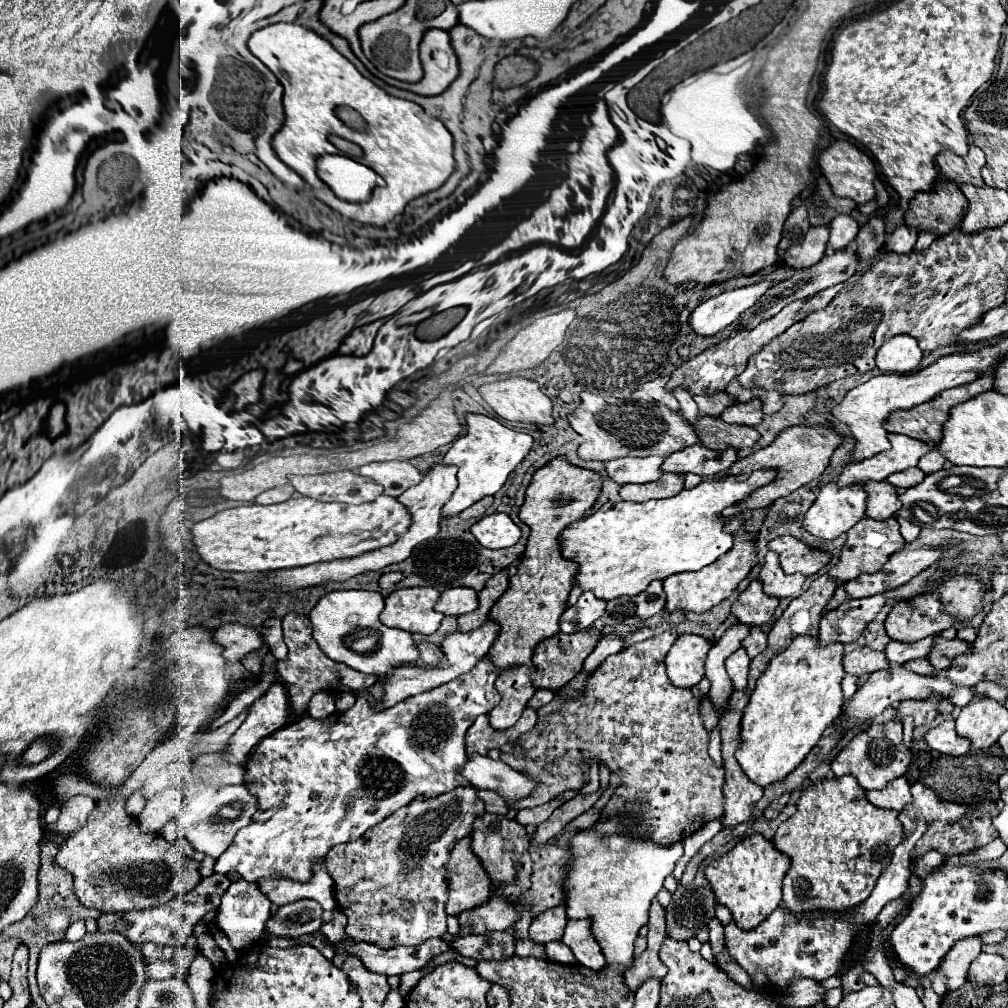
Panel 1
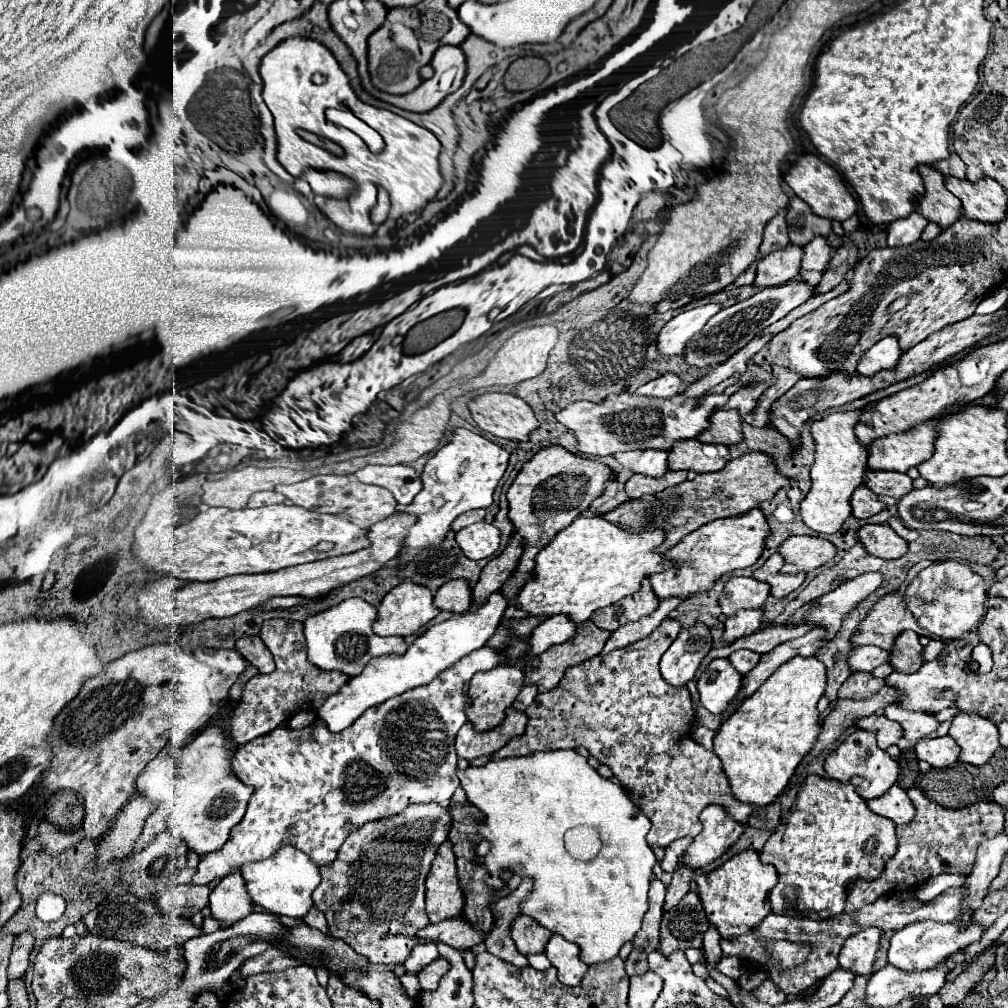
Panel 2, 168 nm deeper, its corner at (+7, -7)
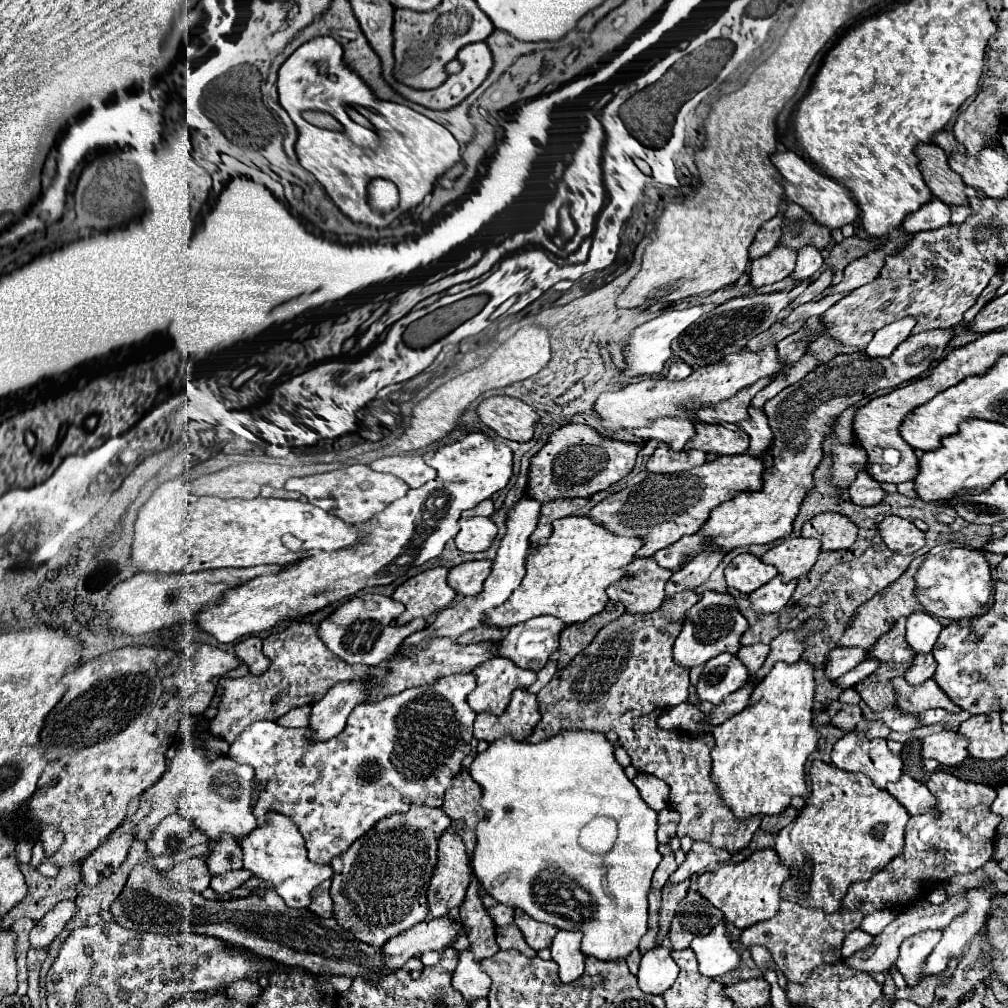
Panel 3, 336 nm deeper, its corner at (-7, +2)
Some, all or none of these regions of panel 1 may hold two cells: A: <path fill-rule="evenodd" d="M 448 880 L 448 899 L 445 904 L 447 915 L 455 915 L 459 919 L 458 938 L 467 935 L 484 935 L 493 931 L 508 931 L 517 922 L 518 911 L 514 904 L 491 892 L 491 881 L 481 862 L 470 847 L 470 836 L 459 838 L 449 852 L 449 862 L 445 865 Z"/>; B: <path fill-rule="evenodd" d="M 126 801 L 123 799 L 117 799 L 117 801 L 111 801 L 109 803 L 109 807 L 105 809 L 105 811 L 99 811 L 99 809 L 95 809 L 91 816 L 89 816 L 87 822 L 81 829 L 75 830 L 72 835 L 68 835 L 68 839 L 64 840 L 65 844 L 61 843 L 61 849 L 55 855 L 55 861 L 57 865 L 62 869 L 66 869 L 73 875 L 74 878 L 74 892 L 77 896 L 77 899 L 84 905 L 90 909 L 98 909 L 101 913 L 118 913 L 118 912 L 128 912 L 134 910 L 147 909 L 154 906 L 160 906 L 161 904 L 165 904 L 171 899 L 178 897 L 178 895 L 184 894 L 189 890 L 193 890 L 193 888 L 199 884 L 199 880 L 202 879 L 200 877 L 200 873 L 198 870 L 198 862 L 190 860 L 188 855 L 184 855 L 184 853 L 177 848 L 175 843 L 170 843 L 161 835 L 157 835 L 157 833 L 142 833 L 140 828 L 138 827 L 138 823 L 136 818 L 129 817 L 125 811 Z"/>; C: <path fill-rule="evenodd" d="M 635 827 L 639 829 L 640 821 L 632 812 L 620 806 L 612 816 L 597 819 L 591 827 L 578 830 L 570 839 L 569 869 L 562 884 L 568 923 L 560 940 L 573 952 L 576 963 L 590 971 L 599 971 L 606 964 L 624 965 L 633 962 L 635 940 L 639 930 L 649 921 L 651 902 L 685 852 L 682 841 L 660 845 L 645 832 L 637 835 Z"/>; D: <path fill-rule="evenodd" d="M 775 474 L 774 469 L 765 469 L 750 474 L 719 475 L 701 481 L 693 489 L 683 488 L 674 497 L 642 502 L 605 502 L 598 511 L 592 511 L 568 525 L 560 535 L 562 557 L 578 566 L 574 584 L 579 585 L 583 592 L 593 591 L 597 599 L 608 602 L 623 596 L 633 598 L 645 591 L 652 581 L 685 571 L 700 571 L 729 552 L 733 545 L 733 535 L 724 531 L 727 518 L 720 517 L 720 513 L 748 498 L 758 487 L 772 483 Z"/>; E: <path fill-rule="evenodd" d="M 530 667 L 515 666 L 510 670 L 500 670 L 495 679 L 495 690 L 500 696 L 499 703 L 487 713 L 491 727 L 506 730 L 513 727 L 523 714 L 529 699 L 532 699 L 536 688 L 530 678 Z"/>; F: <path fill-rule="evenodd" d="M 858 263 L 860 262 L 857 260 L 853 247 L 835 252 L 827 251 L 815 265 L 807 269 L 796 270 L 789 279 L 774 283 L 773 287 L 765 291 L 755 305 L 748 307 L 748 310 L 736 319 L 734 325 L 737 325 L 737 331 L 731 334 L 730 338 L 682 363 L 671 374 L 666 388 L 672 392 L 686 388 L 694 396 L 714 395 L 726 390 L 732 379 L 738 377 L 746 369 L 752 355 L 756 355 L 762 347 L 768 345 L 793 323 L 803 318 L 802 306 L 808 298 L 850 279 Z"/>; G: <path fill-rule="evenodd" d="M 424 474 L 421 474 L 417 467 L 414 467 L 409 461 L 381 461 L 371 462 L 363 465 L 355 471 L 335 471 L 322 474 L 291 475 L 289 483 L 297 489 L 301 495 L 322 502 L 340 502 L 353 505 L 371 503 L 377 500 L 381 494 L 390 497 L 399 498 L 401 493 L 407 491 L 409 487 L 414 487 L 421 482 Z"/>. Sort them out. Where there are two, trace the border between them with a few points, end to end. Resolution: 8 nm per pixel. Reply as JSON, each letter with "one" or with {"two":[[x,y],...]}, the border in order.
{"A":{"two":[[492,894],[485,902],[458,912],[455,915]]},"B":"one","C":{"two":[[568,920],[584,918],[589,921],[590,933],[600,948],[606,963]]},"D":"one","E":"one","F":{"two":[[805,300],[803,298],[793,300],[779,312],[762,320],[752,329],[737,330]]},"G":{"two":[[357,472],[378,482],[383,487],[384,493]]}}

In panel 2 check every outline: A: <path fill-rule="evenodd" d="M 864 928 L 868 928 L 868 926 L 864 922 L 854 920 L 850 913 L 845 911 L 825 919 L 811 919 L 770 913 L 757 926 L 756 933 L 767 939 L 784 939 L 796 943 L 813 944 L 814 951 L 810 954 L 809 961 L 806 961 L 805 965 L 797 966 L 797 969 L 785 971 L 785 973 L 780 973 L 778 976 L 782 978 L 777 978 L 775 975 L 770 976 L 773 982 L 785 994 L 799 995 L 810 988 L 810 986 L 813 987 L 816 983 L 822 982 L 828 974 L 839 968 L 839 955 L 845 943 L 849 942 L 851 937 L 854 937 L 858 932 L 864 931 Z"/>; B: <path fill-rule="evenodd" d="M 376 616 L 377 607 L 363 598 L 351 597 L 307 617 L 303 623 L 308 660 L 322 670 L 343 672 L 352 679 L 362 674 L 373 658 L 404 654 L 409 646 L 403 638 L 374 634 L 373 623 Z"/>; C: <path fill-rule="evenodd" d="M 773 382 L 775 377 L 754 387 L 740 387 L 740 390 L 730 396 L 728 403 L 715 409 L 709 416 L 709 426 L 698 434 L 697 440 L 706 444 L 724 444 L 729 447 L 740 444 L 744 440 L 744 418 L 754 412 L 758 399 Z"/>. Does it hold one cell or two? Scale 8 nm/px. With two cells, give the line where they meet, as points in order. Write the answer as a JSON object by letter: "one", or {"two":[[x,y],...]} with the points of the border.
{"A":"one","B":"one","C":{"two":[[719,408],[735,409],[743,418]]}}

